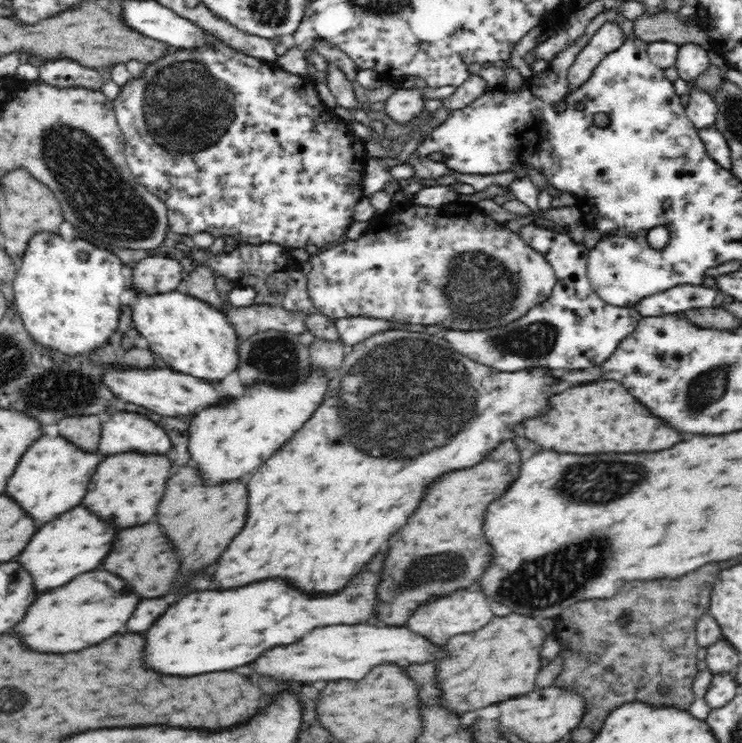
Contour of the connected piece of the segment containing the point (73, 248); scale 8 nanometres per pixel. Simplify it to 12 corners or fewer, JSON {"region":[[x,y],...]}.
{"region":[[34,235],[13,293],[30,338],[104,346],[126,290],[120,258]]}

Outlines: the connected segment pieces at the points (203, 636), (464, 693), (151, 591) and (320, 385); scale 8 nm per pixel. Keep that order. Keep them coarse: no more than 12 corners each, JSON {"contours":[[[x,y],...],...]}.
{"contours":[[[378,574],[330,596],[284,580],[190,592],[148,630],[148,670],[230,670],[374,616]],[[496,616],[450,638],[440,702],[462,714],[529,693],[546,633]],[[156,522],[120,530],[102,568],[144,598],[168,594],[178,562]],[[331,377],[256,384],[198,412],[204,484],[262,466],[312,416]]]}

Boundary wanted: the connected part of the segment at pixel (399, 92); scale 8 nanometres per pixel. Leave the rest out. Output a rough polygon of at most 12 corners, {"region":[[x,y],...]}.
{"region":[[396,89],[384,112],[410,122],[424,110],[423,89]]}

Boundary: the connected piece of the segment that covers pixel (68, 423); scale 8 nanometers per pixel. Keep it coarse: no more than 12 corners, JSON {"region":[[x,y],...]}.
{"region":[[98,416],[64,418],[60,436],[84,452],[100,442]]}

